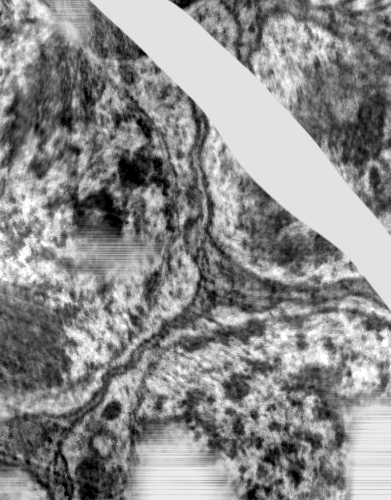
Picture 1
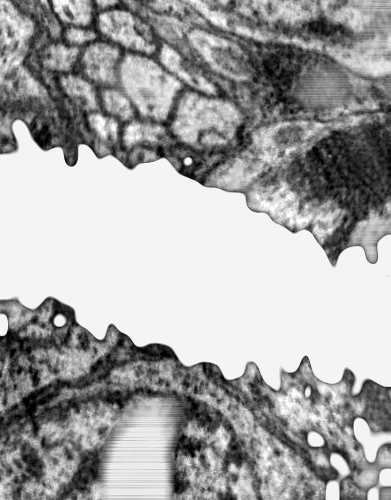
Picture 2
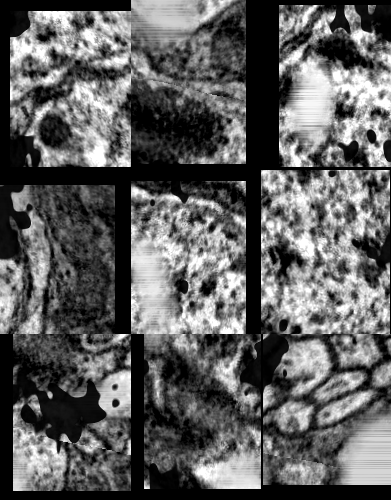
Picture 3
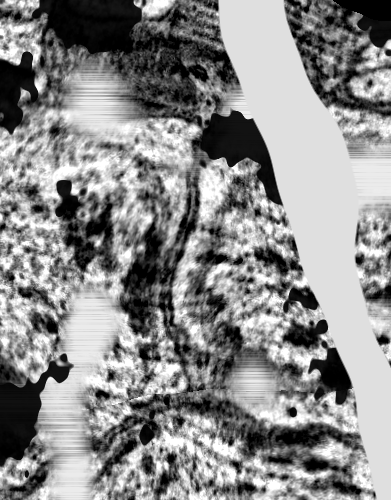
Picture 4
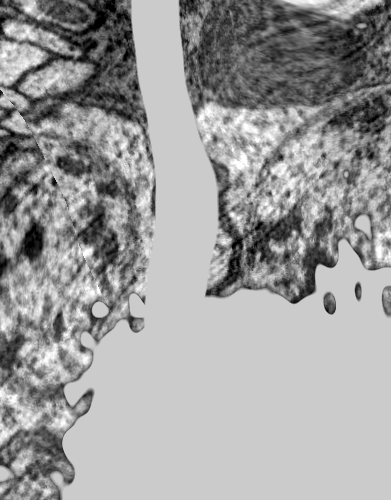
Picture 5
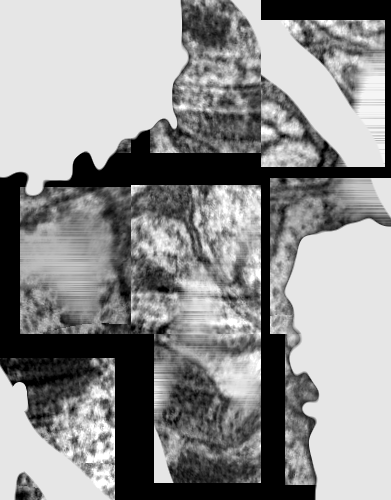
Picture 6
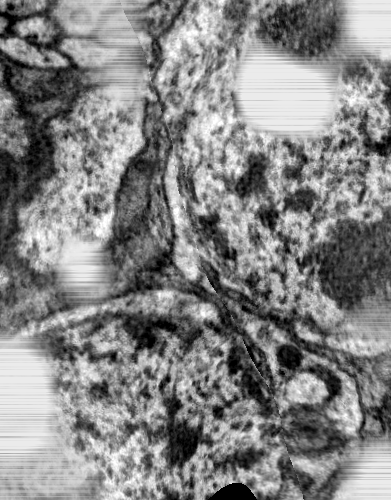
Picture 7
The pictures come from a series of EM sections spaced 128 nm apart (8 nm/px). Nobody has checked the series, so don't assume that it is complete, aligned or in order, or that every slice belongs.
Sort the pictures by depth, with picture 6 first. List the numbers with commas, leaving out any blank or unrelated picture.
6, 2, 3, 7, 1, 5, 4

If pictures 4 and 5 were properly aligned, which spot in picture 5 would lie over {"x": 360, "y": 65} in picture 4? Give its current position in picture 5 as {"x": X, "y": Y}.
{"x": 53, "y": 52}

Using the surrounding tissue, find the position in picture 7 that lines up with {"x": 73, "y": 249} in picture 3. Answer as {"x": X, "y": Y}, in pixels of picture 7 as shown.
{"x": 143, "y": 195}

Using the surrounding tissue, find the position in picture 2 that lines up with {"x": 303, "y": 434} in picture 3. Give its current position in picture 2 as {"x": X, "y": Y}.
{"x": 113, "y": 144}

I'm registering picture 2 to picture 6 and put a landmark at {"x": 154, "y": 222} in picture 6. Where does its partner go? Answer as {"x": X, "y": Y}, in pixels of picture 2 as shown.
{"x": 156, "y": 366}

